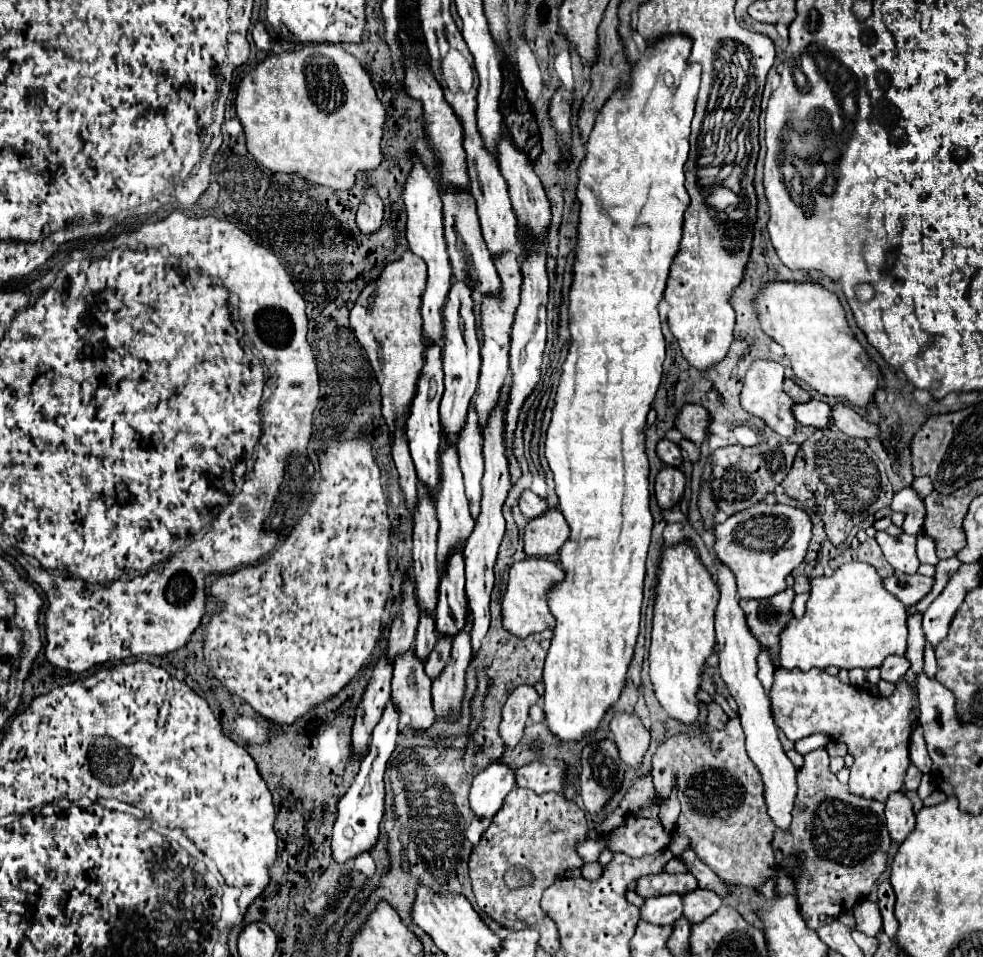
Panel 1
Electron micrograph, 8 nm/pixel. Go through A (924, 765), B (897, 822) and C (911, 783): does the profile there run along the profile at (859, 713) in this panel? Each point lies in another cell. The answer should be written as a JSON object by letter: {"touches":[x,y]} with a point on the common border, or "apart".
{"A":{"touches":[908,742]},"B":{"touches":[892,793]},"C":{"touches":[904,774]}}

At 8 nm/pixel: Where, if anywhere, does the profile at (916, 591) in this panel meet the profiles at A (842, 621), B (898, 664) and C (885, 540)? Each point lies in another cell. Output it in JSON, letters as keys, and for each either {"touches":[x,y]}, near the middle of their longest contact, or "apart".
{"A":{"touches":[893,595]},"B":"apart","C":{"touches":[905,573]}}

